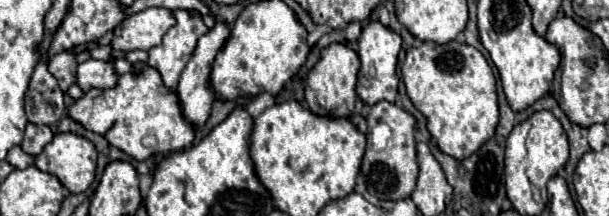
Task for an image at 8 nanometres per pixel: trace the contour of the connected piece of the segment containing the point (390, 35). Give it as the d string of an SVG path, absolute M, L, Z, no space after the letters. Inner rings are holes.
M370 22L358 40L358 56L362 62L362 68L358 72L358 84L356 92L364 100L364 104L374 106L382 100L394 102L398 94L398 76L396 76L396 62L398 62L398 52L400 52L400 36L392 32L390 28L382 26L380 22Z

